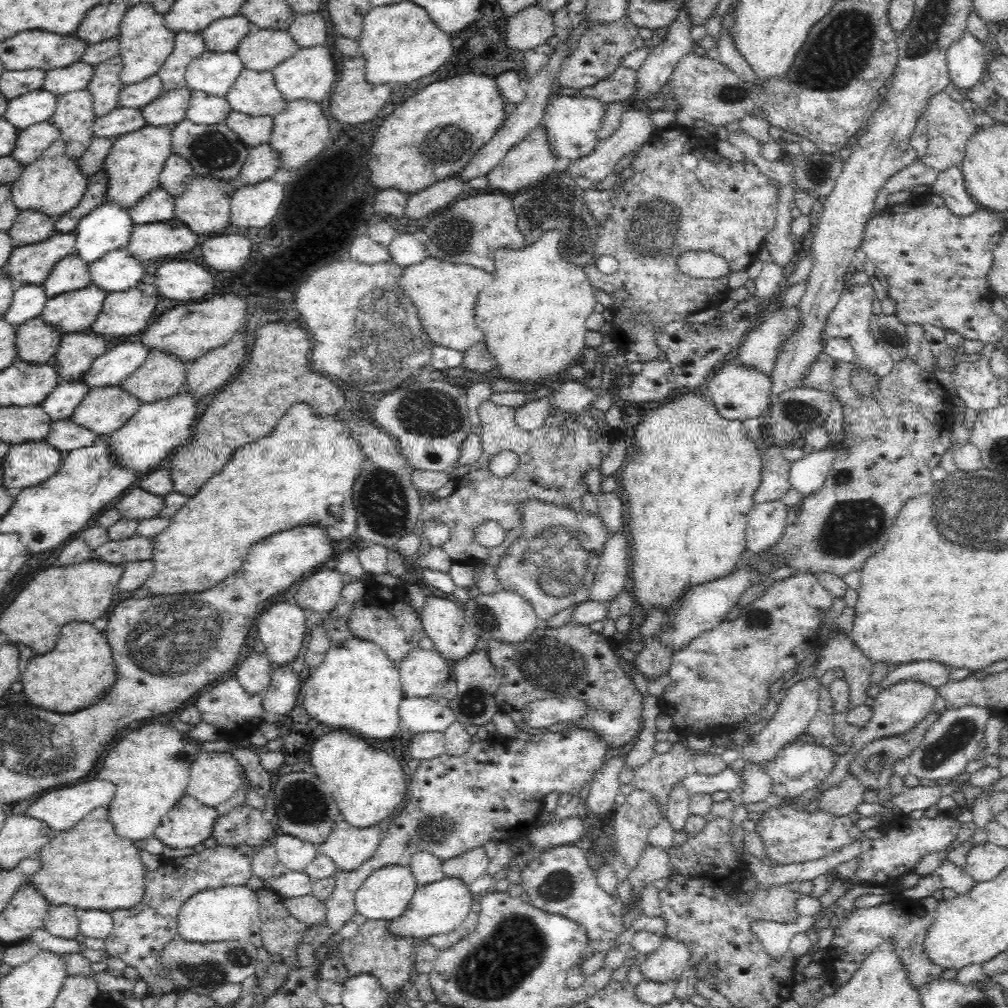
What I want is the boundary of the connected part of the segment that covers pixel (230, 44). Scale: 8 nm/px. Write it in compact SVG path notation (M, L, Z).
M240 14L219 18L202 31L206 50L210 52L234 51L252 29L251 22Z

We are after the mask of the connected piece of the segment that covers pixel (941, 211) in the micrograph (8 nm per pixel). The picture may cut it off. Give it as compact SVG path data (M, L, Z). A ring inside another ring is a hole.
M934 192L916 196L910 204L906 201L906 204L889 205L879 216L872 217L863 234L863 250L886 277L887 298L895 304L893 314L899 324L932 324L943 330L953 330L964 339L979 340L983 346L1004 338L1007 322L992 312L991 304L997 294L989 283L995 260L990 238L1003 233L1003 225L1000 214L990 209L980 208L973 216L958 217Z

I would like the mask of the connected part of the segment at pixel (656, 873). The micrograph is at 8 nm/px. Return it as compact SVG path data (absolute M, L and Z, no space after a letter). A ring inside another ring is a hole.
M644 844L644 849L641 850L637 865L631 869L627 876L633 886L633 897L639 898L640 888L648 882L654 882L659 878L666 878L672 870L670 863L670 853L668 850Z

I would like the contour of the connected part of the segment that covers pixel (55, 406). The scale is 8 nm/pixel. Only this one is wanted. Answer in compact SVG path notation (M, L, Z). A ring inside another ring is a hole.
M60 380L41 405L53 421L70 418L90 389L84 380Z

